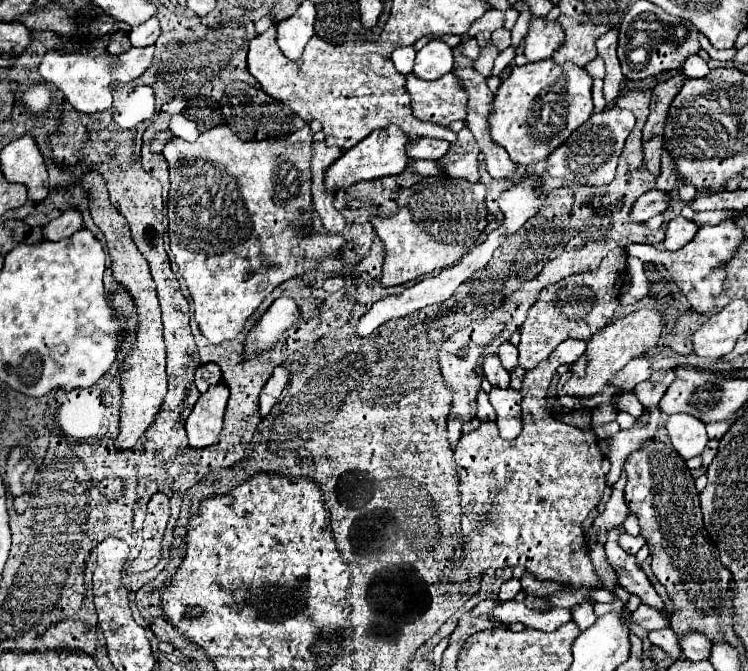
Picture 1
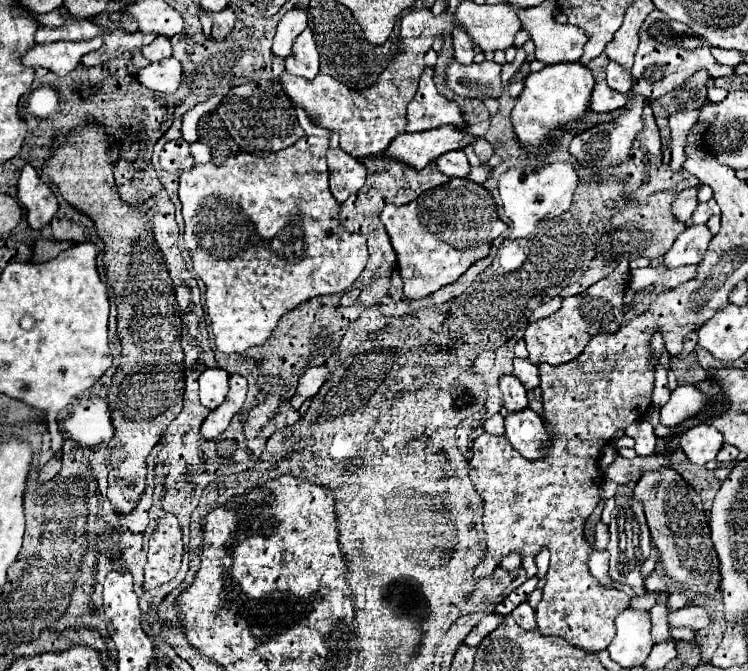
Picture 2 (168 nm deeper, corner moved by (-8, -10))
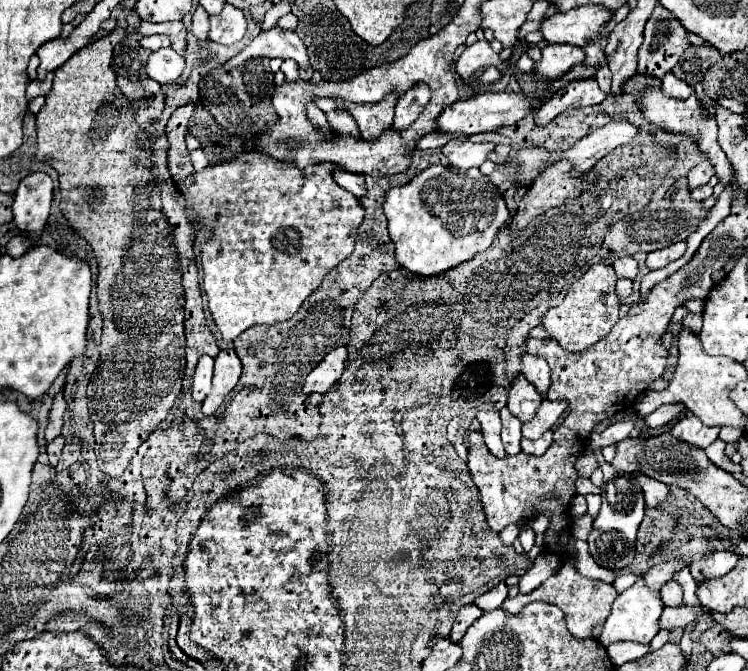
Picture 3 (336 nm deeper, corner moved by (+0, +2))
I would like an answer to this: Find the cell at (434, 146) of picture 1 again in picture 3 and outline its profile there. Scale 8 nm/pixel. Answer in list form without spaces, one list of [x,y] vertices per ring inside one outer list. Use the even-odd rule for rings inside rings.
[[[449,140],[441,148],[441,152],[447,156],[451,166],[467,170],[473,166],[481,166],[493,148],[495,148],[493,144],[473,144],[469,140]]]

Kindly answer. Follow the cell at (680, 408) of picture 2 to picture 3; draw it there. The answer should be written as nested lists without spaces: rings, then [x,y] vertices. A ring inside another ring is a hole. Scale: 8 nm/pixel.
[[[663,404],[649,418],[645,418],[645,422],[649,428],[661,428],[667,422],[671,422],[683,408],[685,408],[683,404]]]

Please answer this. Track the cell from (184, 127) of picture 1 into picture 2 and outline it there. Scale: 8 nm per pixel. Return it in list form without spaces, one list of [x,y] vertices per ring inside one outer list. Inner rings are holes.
[[[195,142],[195,144],[191,144],[191,156],[195,158],[197,164],[205,164],[205,162],[211,160],[211,150],[209,150],[207,144]]]

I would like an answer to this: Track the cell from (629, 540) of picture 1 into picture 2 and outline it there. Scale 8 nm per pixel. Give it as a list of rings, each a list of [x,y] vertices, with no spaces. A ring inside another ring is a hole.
[[[653,571],[649,577],[645,580],[645,587],[648,591],[662,591],[669,593],[669,589],[666,586],[665,580]]]

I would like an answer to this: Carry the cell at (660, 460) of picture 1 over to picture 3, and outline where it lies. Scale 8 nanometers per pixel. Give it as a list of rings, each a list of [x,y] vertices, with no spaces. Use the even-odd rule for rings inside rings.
[[[635,474],[635,480],[639,482],[639,486],[645,494],[645,506],[647,508],[657,508],[669,496],[669,486],[659,482],[659,480],[653,480],[653,478],[643,476],[643,474]]]

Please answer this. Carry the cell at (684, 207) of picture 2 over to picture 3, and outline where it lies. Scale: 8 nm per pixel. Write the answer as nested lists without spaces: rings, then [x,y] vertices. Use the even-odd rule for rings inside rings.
[[[701,162],[695,168],[691,168],[689,176],[687,176],[687,180],[689,180],[689,184],[687,184],[689,192],[695,190],[695,188],[699,188],[699,186],[703,186],[703,184],[707,184],[711,180],[711,176],[713,176],[711,164],[707,164],[707,162]]]

